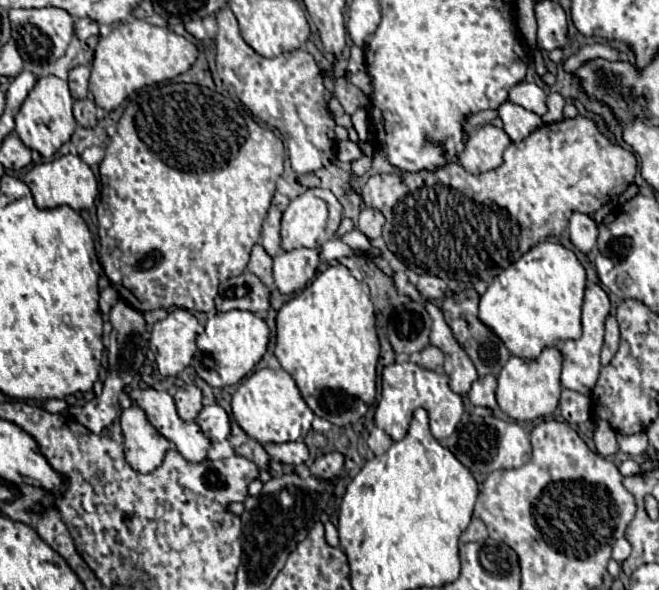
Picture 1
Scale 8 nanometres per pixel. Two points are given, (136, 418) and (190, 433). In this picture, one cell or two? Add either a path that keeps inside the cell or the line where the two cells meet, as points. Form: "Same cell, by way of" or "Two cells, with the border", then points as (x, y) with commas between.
Two cells, with the border (135, 403), (145, 411), (149, 422), (167, 440), (172, 442), (173, 448)

